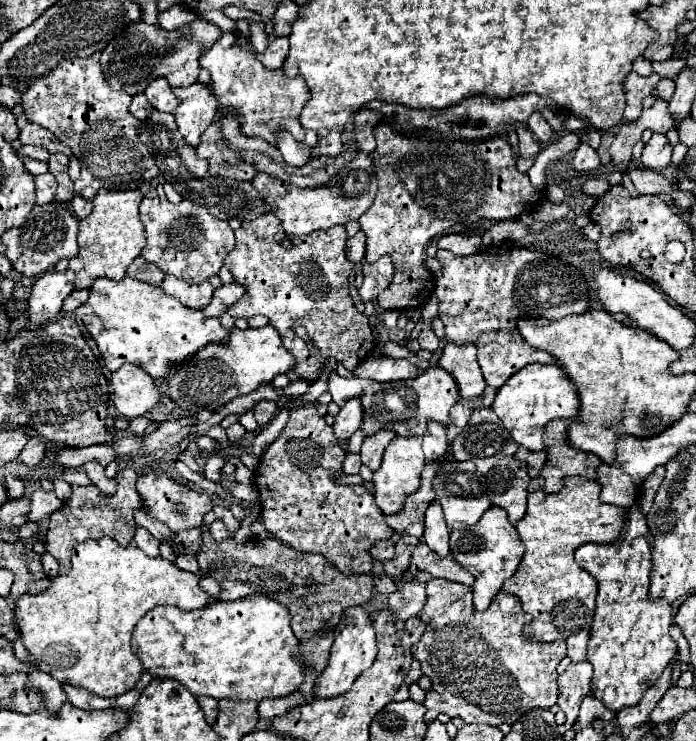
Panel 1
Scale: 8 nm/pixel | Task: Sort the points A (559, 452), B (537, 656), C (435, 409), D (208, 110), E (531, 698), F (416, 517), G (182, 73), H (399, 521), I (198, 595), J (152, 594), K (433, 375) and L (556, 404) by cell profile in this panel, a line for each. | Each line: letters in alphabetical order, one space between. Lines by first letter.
A
B E
C K
D
F H
G
I J
L

